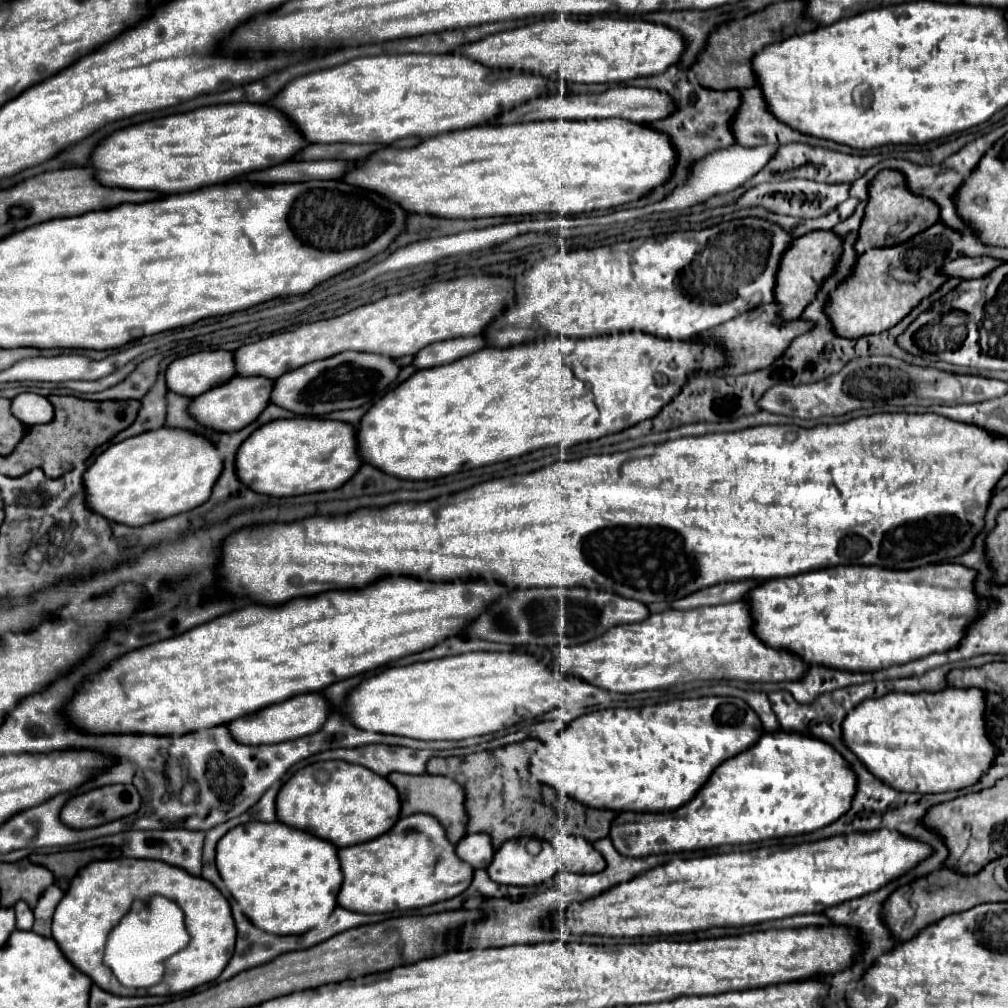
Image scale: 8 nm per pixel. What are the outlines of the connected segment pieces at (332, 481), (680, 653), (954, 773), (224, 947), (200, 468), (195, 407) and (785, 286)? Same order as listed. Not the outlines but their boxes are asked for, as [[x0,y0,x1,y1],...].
[[235,417,359,497],[555,601,811,693],[843,689,997,793],[53,859,235,997],[83,427,221,527],[187,377,273,433],[775,231,841,319]]

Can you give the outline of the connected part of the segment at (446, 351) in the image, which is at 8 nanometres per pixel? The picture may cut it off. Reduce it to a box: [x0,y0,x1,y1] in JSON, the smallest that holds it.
[413,335,487,369]

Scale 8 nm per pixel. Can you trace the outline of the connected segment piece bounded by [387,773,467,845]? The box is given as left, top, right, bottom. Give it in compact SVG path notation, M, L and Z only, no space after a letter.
M389 773L387 779L395 785L395 789L401 795L401 817L405 815L413 815L413 813L427 813L433 815L435 819L439 819L439 823L445 827L447 839L455 845L463 835L465 835L465 823L467 823L467 815L463 809L463 787L457 785L453 779L449 777L435 777L435 775L405 775L405 773Z

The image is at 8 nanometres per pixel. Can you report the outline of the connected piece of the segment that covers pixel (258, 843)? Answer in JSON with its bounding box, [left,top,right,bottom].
[215,821,343,935]

